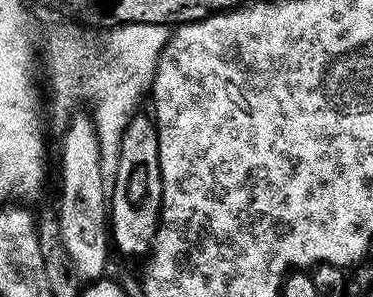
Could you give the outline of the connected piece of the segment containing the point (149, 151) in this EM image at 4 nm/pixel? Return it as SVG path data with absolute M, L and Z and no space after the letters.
M143 112L134 113L121 131L115 174L109 186L107 216L114 249L125 256L144 257L153 244L160 216L162 198L161 171L158 166L158 138L156 125Z

